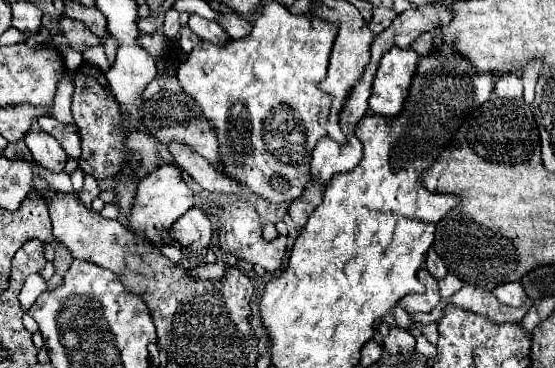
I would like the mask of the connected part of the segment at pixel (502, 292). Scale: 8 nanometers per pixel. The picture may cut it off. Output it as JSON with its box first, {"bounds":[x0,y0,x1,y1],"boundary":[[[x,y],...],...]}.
{"bounds":[494,282,528,306],"boundary":[[[520,282],[514,284],[502,284],[498,288],[494,288],[494,296],[502,302],[502,304],[510,304],[510,306],[524,306],[528,302],[528,296],[522,288]]]}

